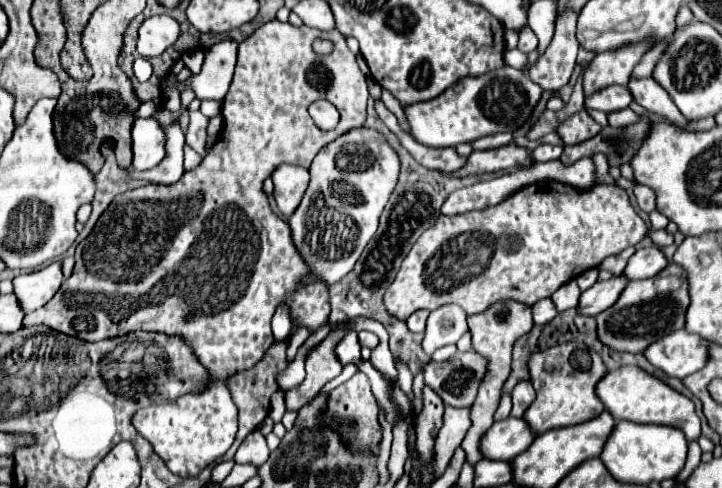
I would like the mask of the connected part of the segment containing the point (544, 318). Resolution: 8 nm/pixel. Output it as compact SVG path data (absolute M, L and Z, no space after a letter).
M547 297L547 299L541 299L533 305L533 321L539 323L539 325L545 325L549 323L553 317L557 315L557 309L555 309L555 303Z

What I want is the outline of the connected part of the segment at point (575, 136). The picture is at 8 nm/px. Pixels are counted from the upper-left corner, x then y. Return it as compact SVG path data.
M585 109L571 115L557 127L557 133L561 135L565 145L577 145L581 141L587 141L595 137L599 131L601 131L601 125L595 123L595 119Z

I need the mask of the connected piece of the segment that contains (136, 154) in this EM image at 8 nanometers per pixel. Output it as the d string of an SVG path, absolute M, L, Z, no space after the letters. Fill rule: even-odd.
M135 119L133 129L133 167L139 171L155 167L165 157L165 137L159 123L149 119Z

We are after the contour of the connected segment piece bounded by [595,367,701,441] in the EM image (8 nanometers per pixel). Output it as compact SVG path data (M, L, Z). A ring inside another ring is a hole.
M619 367L615 371L609 371L599 383L597 383L597 395L605 409L613 413L615 421L632 421L641 424L669 425L677 427L685 433L687 441L697 441L701 435L701 421L695 413L695 405L685 395L677 393L657 377L645 373L639 367Z

